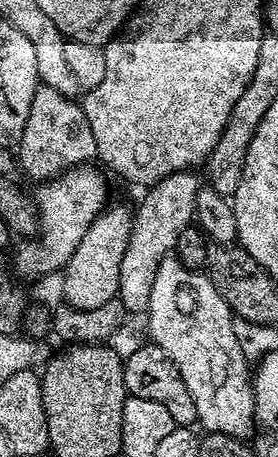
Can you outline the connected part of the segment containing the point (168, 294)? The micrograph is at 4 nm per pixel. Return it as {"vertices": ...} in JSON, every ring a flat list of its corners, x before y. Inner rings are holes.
{"vertices":[[175,255,165,257,154,275,154,287,150,287,147,317,151,340,170,355,190,390,199,428,204,433,251,438,252,428,258,425,254,377,234,335,232,308,218,295,207,272,186,268]]}

